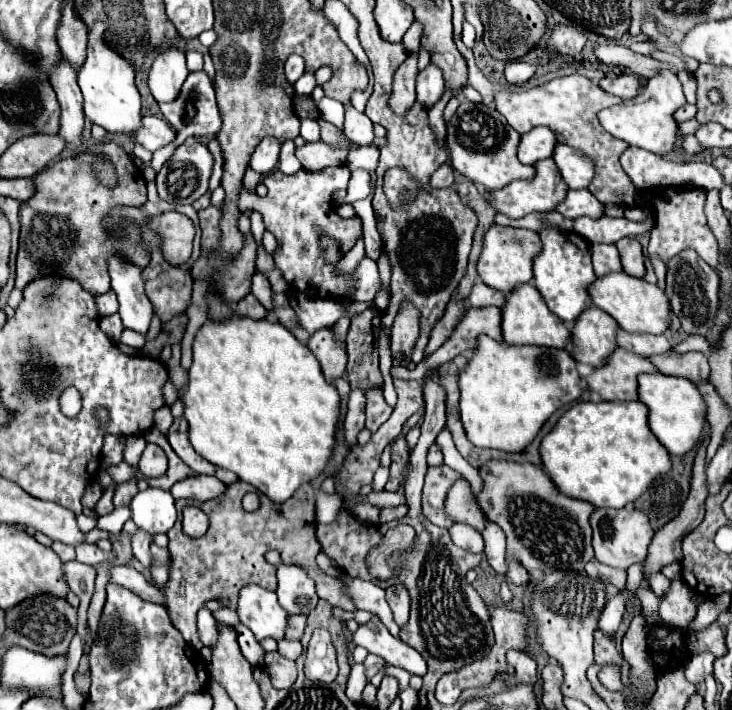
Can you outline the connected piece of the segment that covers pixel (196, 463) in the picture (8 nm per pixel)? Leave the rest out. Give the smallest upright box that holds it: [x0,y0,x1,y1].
[166,416,238,486]

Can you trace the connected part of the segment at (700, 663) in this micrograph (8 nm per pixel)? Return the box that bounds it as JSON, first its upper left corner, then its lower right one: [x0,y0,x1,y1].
[684,654,716,684]

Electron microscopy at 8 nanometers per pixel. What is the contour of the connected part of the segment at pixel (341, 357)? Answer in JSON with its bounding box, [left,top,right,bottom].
[308,328,348,382]

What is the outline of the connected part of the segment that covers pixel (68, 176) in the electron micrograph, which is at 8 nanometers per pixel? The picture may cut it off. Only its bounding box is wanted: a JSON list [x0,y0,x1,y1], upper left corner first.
[16,142,150,294]

